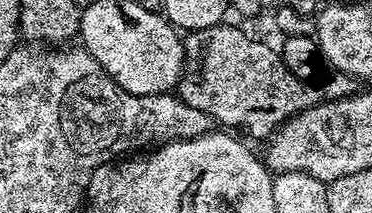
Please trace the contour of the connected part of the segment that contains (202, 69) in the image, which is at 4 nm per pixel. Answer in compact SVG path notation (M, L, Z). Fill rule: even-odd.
M221 23L214 27L206 27L205 29L193 29L183 38L184 42L184 72L180 75L180 84L178 86L178 96L180 100L186 102L190 107L198 107L198 111L208 114L213 122L222 124L224 127L232 127L228 125L241 125L246 132L252 137L261 137L267 139L280 128L284 122L288 121L294 115L298 115L302 111L306 111L310 107L320 104L322 94L312 86L312 83L306 84L305 78L294 75L294 71L290 71L290 67L286 67L286 63L280 58L279 52L275 48L271 49L264 41L255 41L252 37L247 37L240 29L235 29L229 23Z

